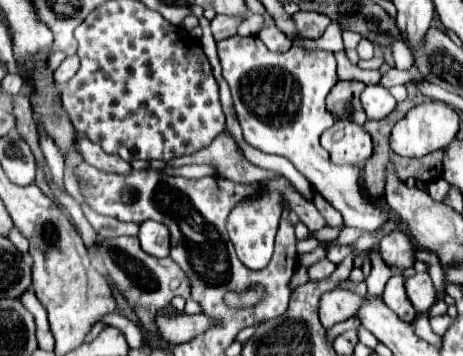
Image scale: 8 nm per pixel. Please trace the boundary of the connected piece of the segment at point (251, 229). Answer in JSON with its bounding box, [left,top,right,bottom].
[227,179,325,269]

